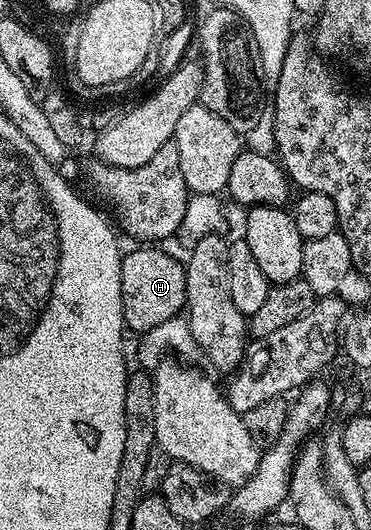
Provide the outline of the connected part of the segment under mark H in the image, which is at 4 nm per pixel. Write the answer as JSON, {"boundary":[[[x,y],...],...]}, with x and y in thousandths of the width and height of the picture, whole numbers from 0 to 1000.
{"boundary":[[[375,466],[356,477],[334,475],[326,496],[326,572],[332,611],[367,632],[399,628],[412,617],[434,617],[445,602],[466,602],[496,589],[504,572],[496,494],[458,485],[439,466]]]}

